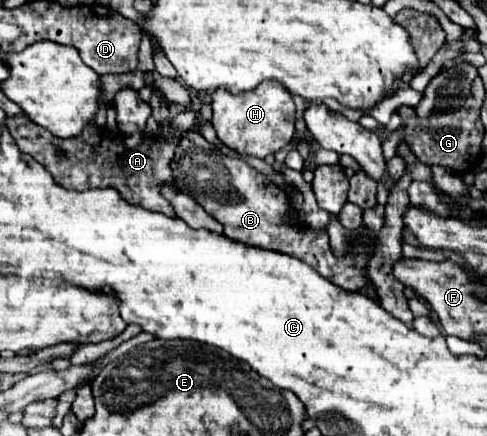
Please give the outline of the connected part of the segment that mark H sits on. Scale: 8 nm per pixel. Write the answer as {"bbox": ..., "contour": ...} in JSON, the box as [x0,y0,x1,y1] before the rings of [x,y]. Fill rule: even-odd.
{"bbox":[212,82,296,158],"contour":[[[262,82],[262,86],[240,94],[230,94],[228,90],[214,90],[212,110],[212,126],[220,142],[240,154],[264,158],[284,148],[294,136],[296,106],[292,94],[286,94],[286,90],[278,86],[278,82]]]}

